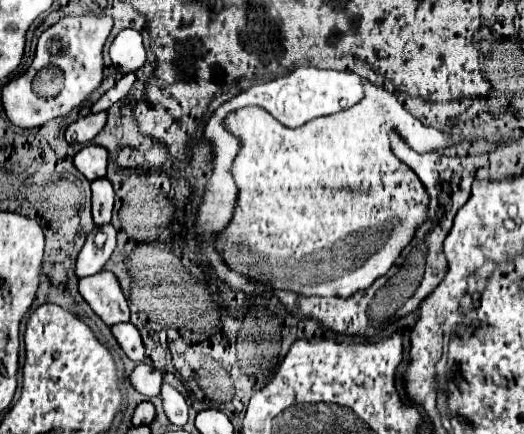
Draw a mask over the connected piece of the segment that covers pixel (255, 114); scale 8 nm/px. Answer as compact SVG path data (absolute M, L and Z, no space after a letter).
M364 81L364 97L356 105L352 105L350 109L340 111L336 115L330 115L330 117L312 119L306 125L296 127L296 129L284 127L270 113L266 113L262 107L244 107L244 109L238 109L238 111L230 113L224 119L224 127L226 127L228 133L232 133L234 137L240 139L240 151L236 155L236 165L234 165L234 181L240 181L240 189L238 189L240 199L236 199L236 207L234 207L234 213L232 213L232 219L230 219L228 227L222 229L218 235L214 235L214 249L220 253L220 257L224 259L224 263L232 271L246 275L250 281L266 281L274 289L294 291L298 295L308 295L308 297L310 295L318 295L318 297L334 297L336 295L336 297L348 299L356 291L362 291L362 289L370 287L378 277L382 277L390 271L390 267L394 265L394 261L398 259L402 249L414 239L416 231L428 219L428 201L430 201L428 193L426 193L424 185L420 183L418 175L392 153L390 133L396 131L410 145L410 149L414 149L418 153L440 153L440 151L448 149L450 145L454 145L452 135L422 125L418 119L414 119L398 103L398 99L392 93L388 93L384 87L378 87L370 81Z

